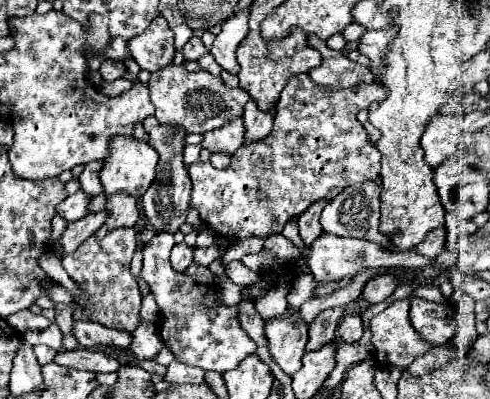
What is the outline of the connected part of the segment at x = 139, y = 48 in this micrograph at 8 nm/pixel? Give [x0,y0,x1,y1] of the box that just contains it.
[128,17,174,73]

